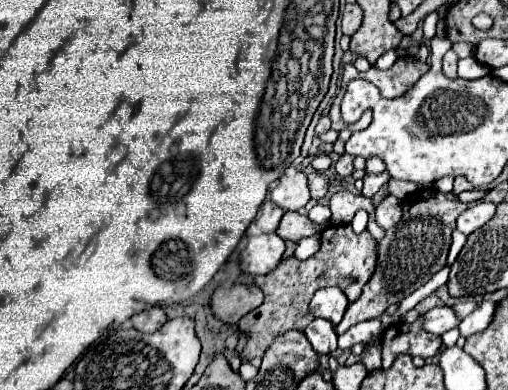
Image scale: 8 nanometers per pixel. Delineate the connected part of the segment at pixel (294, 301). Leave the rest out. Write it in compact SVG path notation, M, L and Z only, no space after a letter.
M331 225L321 233L321 249L309 257L307 261L299 261L295 257L283 259L277 269L269 275L255 277L255 285L261 287L265 301L253 313L247 313L239 321L239 329L247 335L247 343L241 361L251 361L253 357L263 357L267 347L273 343L277 335L287 333L289 329L303 331L313 315L309 313L309 301L313 293L321 287L339 287L349 301L355 301L361 295L363 285L373 275L377 263L377 241L369 231L353 233L351 225Z

